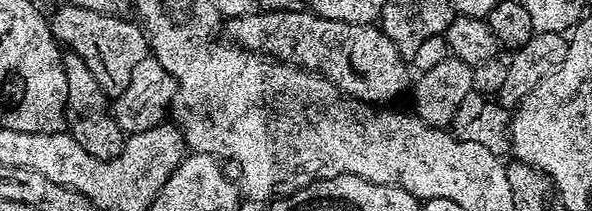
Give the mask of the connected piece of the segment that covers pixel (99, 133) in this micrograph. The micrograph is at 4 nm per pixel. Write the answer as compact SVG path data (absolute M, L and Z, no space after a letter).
M69 51L61 58L65 74L67 75L67 103L65 104L65 129L73 136L75 143L79 143L79 147L83 147L83 151L87 151L87 155L97 157L101 161L106 161L117 156L117 152L125 145L126 134L123 133L111 112L111 99L103 91L103 87L99 87L99 82L95 79L95 75L91 75L87 65L73 52Z

